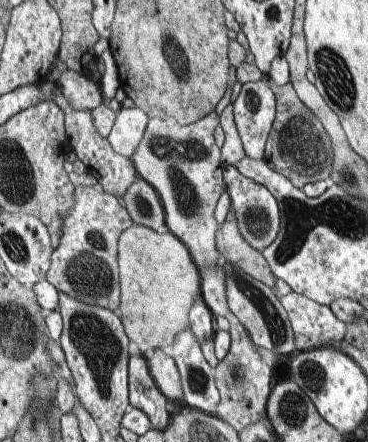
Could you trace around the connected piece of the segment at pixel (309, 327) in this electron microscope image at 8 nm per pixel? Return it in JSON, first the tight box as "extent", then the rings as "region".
{"extent":[279,291,346,352],"region":[[[293,291],[279,298],[294,331],[296,352],[321,346],[337,347],[345,341],[346,323],[331,311],[330,306]]]}

